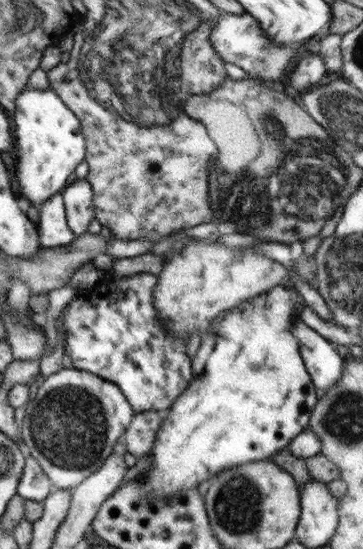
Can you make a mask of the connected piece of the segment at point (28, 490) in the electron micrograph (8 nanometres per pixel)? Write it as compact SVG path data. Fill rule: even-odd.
M29 455L16 487L17 495L25 500L43 502L55 490L47 474L38 466L37 460Z

